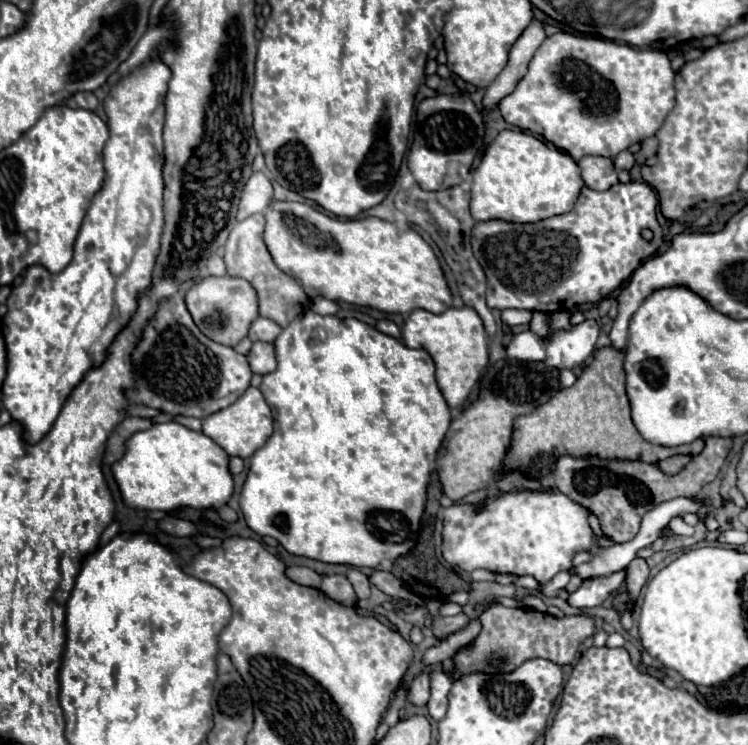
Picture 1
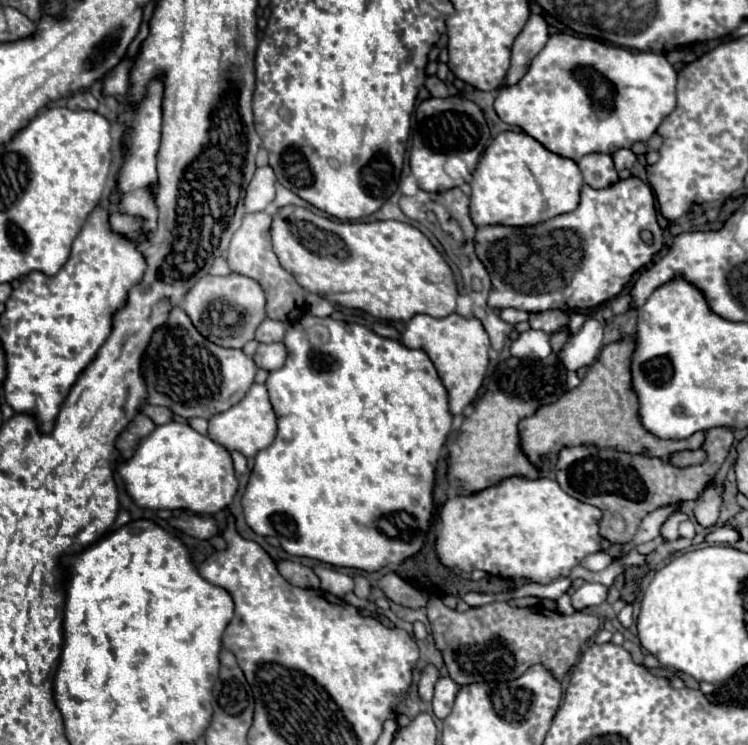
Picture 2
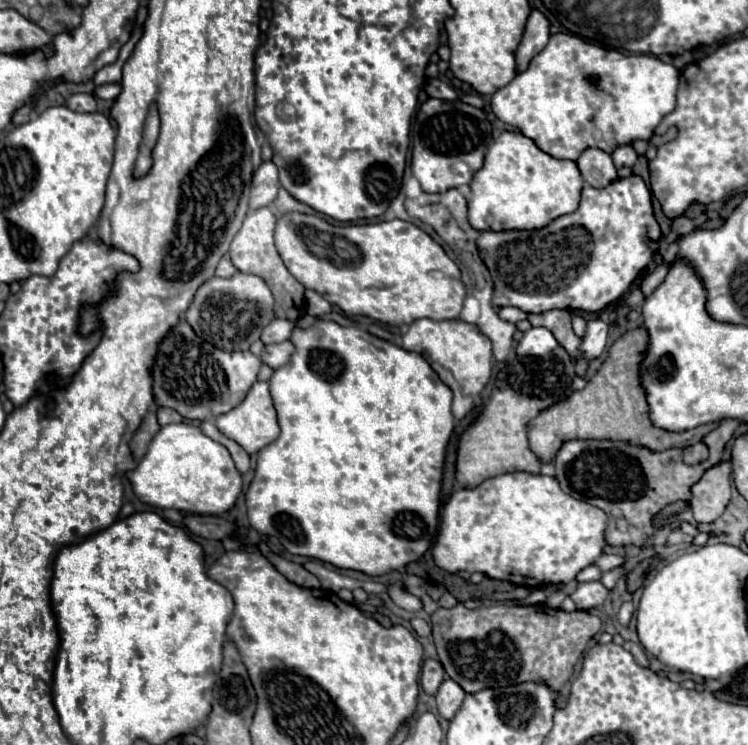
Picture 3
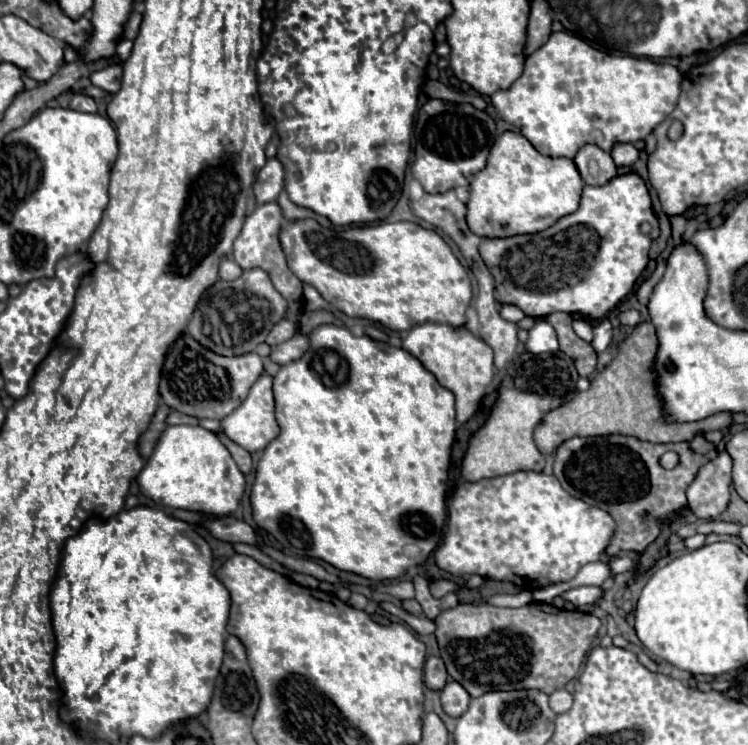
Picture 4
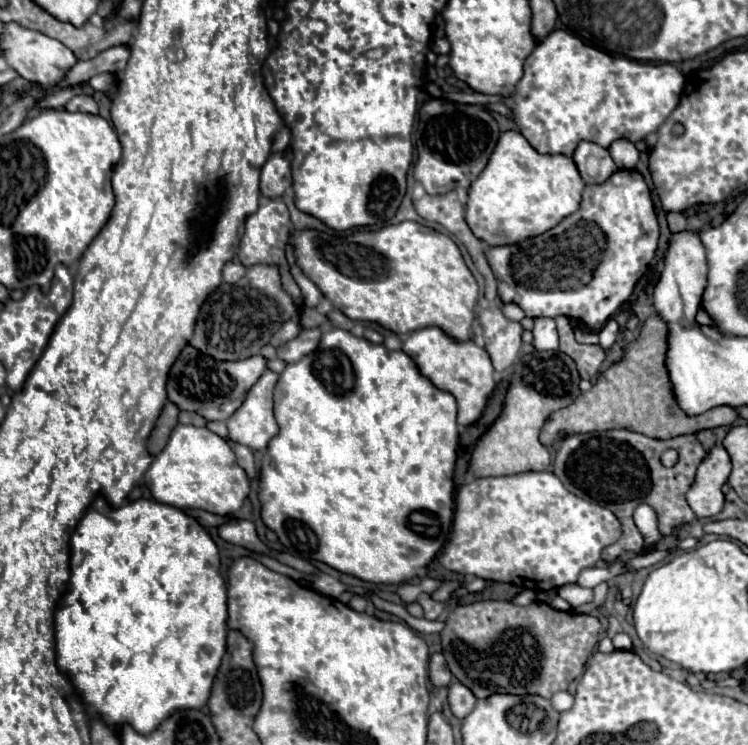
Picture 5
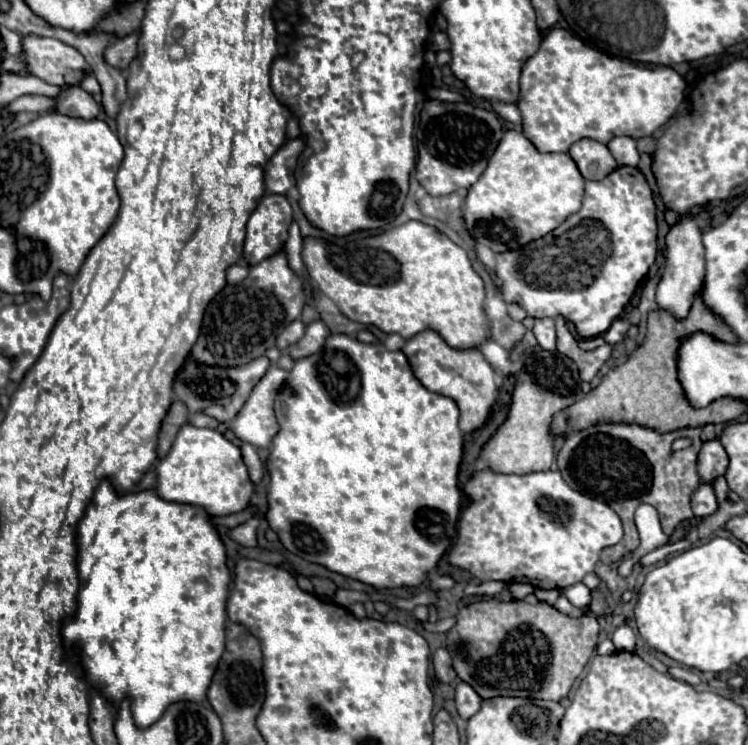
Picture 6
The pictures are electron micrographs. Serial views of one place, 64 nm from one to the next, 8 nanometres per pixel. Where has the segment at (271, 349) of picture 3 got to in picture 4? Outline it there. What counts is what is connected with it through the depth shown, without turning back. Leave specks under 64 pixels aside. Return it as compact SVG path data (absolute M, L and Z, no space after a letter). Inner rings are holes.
M298 332L294 338L278 344L278 346L272 346L270 358L278 364L290 364L290 362L298 360L302 356L302 352L306 352L306 348L310 348L310 340L306 334Z

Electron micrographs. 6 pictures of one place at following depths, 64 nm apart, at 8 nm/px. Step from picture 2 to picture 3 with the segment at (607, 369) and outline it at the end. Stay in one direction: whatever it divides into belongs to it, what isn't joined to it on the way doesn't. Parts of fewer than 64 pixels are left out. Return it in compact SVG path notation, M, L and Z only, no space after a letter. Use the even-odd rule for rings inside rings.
M644 326L634 328L630 332L626 332L624 336L620 336L614 346L610 348L610 356L604 360L602 368L596 372L596 376L592 376L586 384L584 390L576 390L572 392L572 396L568 400L562 400L546 410L542 410L538 414L538 418L534 418L528 426L528 440L530 440L530 448L532 452L542 460L542 462L552 462L560 444L574 440L574 438L596 438L596 440L628 440L636 446L648 446L652 450L666 450L672 446L690 446L698 440L702 440L704 434L708 434L710 430L714 430L716 426L720 426L720 422L714 424L702 424L698 428L692 428L690 432L666 432L658 426L652 424L650 420L650 406L646 400L646 390L642 386L642 378L640 378L640 364L646 356L648 350L648 332Z

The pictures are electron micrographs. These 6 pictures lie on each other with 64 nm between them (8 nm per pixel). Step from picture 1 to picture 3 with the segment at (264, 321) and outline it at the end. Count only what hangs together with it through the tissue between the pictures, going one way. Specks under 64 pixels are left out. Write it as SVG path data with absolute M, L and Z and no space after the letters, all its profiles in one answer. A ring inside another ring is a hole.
M276 318L276 320L272 320L272 322L262 330L262 338L260 338L260 340L262 340L264 344L274 344L274 342L290 340L292 330L294 330L294 324L292 324L290 320Z

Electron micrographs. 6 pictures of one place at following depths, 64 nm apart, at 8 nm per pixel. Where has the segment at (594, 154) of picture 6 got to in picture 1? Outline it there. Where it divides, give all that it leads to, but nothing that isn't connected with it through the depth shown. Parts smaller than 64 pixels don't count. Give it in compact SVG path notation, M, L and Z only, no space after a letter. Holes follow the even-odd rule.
M584 156L578 162L582 170L582 180L592 190L608 190L618 184L618 174L610 158L604 156Z

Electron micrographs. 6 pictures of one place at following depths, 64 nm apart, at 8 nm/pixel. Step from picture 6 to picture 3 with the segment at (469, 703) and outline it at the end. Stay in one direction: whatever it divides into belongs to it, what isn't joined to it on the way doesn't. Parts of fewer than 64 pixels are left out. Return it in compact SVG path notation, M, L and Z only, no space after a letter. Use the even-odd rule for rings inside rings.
M450 678L444 680L442 686L438 688L438 694L436 694L440 716L452 720L454 712L458 712L464 698L466 698L466 692L454 680L450 680Z

